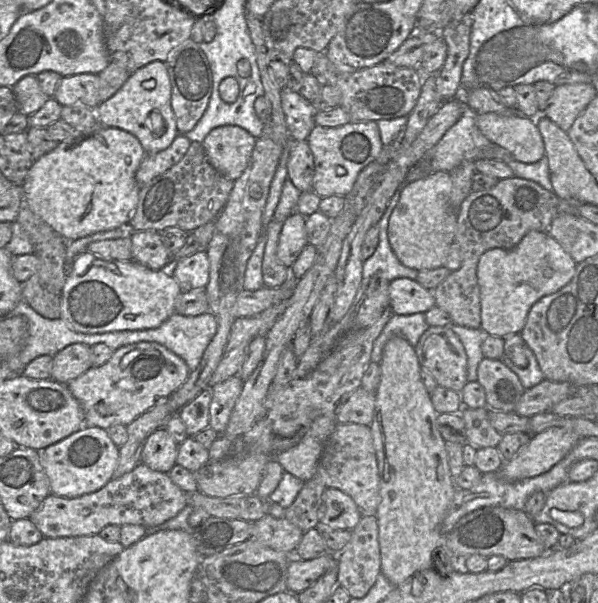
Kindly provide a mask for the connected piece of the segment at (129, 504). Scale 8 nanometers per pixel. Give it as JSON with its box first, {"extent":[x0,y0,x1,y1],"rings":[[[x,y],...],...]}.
{"extent":[30,463,187,538],"rings":[[[139,463],[131,472],[111,479],[96,492],[77,498],[50,494],[30,515],[44,538],[96,535],[108,525],[126,524],[156,527],[176,516],[187,505],[187,494],[172,482],[167,473],[151,470]]]}

